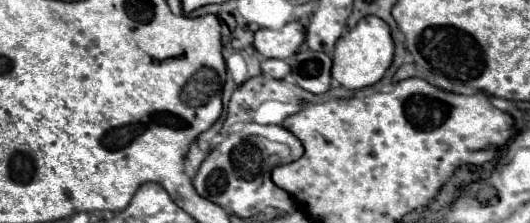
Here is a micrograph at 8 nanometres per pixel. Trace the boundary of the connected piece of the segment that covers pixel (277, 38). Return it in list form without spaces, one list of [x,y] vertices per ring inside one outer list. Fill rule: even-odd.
[[[291,21],[289,25],[277,31],[259,29],[255,33],[255,49],[263,57],[273,57],[273,59],[293,57],[303,41],[305,41],[305,27],[299,21]]]

